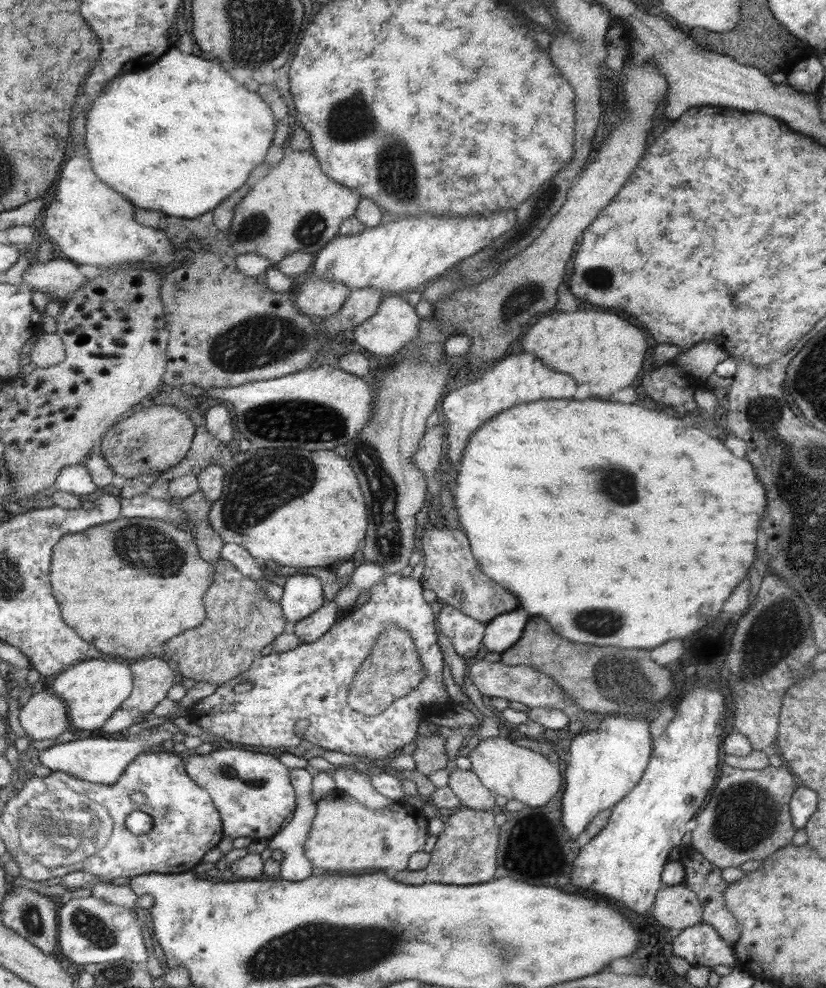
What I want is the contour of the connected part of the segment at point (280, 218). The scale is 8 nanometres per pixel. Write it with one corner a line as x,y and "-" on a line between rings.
288,151
287,156
281,162
278,162
276,168
272,168
272,170
264,175
258,175
258,177
253,180
253,184
256,184
256,186
251,187
248,195
236,206
236,209
234,209
234,220
232,220
232,224
230,224
228,230
228,241
231,242
229,248
232,249
232,252
236,253
236,256
248,253
258,254
268,259
272,266
275,266
278,261
288,256
288,254
295,253
296,251
317,255
334,237
339,236
340,225
342,225
344,220
355,216
355,210
359,208
359,203
362,201
359,190
341,185
331,176
324,173
322,164
319,163
319,159
313,152

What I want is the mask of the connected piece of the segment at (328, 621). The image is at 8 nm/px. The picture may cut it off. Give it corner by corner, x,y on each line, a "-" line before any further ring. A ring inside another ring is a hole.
334,600
328,601
322,609
309,618
301,619
290,627
293,634
301,638
303,643
312,644
319,641
338,622
340,611

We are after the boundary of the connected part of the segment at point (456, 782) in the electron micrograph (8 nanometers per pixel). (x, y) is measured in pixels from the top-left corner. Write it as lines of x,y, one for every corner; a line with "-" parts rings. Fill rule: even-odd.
455,767
450,770
448,784
456,796
460,798
462,806
472,810
490,810
494,808
494,796
482,783
475,771
462,770

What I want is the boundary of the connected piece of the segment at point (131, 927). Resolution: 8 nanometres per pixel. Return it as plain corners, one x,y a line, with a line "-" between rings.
92,895
88,898
72,899
61,908
60,930
61,948
75,963
104,964
126,959
144,966
148,960
142,930
132,908
116,905

